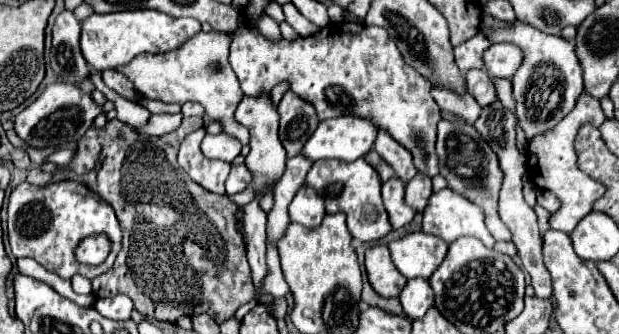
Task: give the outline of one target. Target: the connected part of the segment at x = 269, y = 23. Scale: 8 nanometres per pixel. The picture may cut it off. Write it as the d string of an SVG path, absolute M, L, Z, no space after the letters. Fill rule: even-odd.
M263 16L259 22L257 22L257 30L267 38L267 40L273 40L273 42L279 42L281 40L281 30L279 30L279 24L269 18L269 16Z

